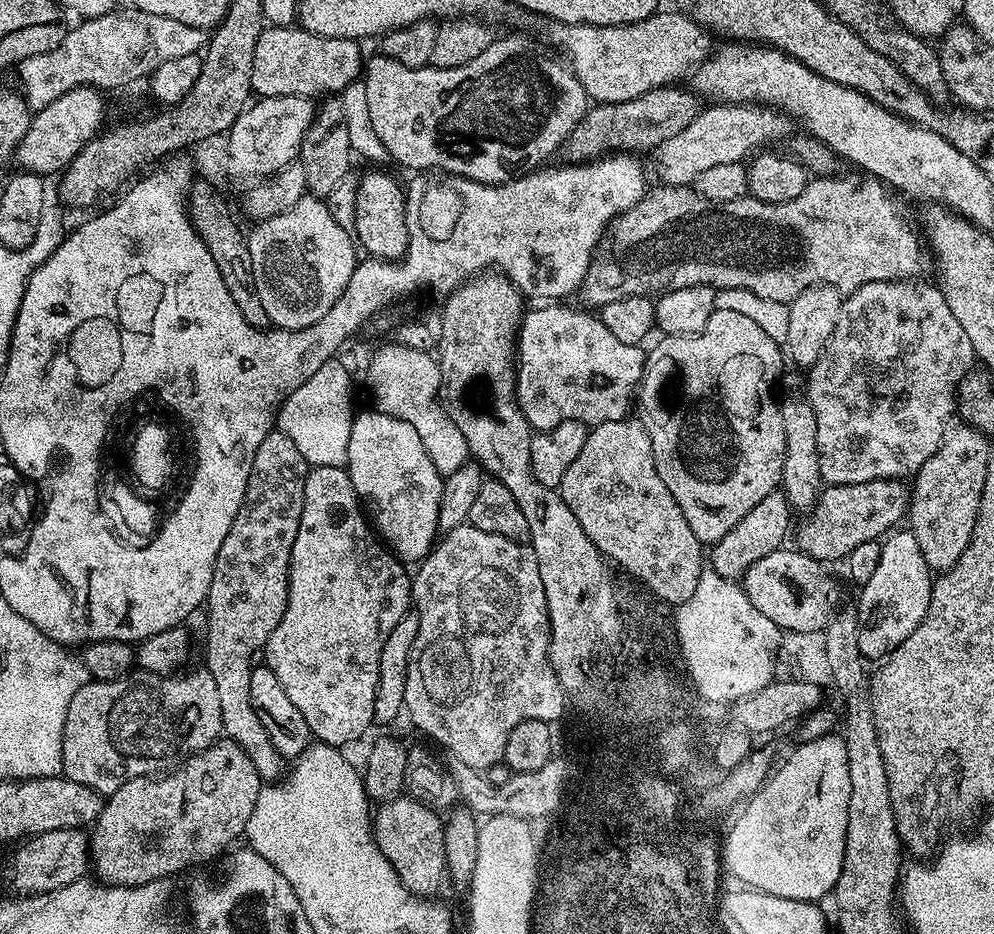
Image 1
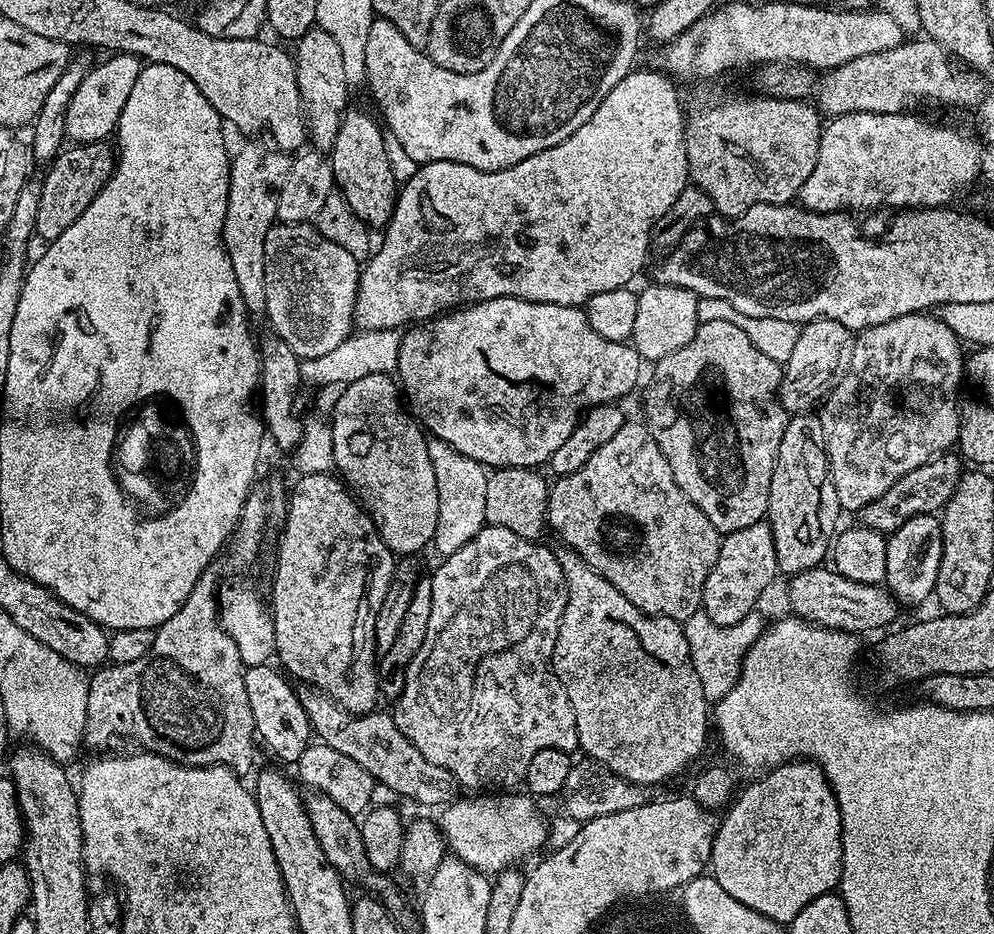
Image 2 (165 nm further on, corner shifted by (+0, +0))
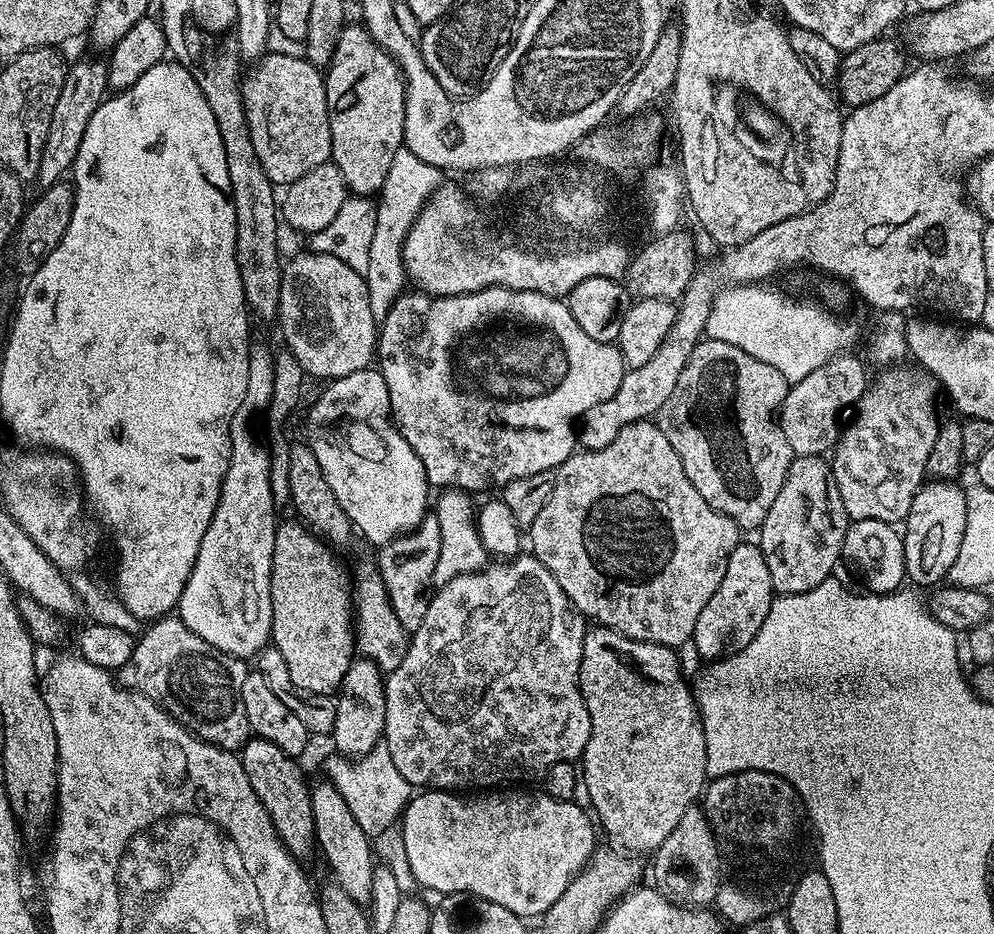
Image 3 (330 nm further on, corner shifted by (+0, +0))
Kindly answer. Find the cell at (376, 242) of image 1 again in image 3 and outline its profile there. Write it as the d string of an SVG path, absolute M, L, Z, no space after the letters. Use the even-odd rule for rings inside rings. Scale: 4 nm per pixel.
M345 23L340 29L338 46L324 72L326 106L330 114L331 163L342 170L349 193L372 198L386 182L394 154L404 148L404 73L394 58L370 38L363 23L355 23Z

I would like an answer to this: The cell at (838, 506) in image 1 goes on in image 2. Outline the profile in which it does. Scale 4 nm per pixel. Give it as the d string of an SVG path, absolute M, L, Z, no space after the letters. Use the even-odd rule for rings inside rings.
M945 454L918 466L918 470L910 470L910 474L898 478L898 482L894 482L894 486L890 486L890 490L886 490L882 498L860 509L859 523L870 530L891 534L906 526L910 518L939 513L958 486L962 475L960 464L962 465L962 460L959 455Z

